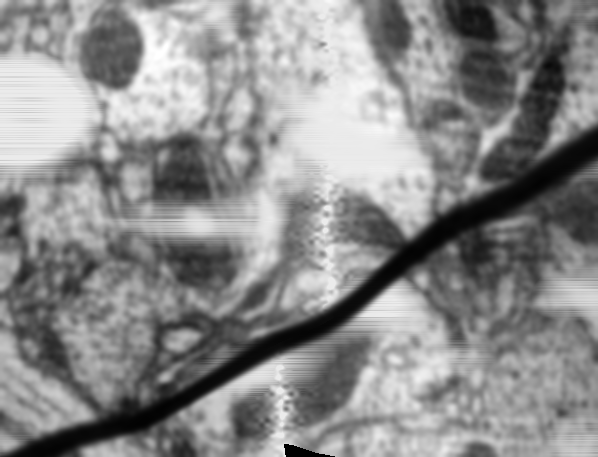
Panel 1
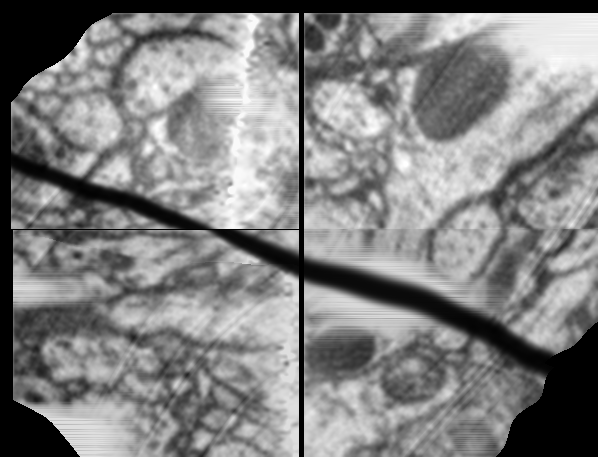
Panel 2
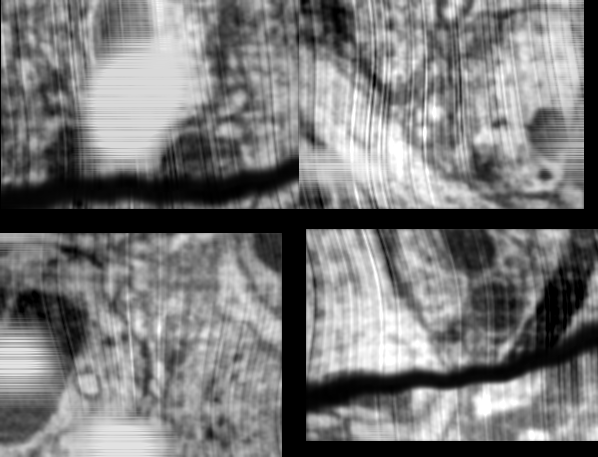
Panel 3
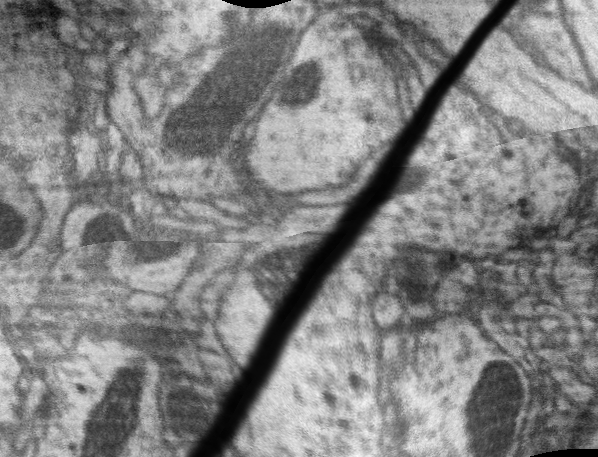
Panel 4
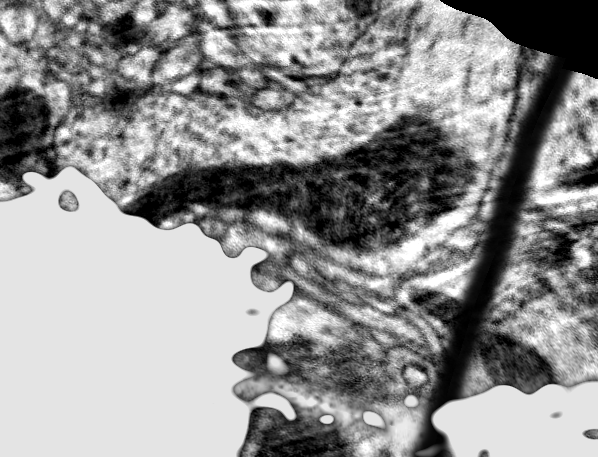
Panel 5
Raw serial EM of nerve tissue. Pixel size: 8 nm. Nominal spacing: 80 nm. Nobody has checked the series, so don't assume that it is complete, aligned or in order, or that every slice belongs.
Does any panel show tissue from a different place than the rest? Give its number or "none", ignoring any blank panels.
2

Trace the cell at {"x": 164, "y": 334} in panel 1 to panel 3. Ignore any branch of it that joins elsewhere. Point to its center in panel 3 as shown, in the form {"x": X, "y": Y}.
{"x": 451, "y": 7}

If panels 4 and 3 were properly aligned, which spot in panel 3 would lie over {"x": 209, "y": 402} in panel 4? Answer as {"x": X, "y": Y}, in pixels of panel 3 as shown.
{"x": 472, "y": 317}

